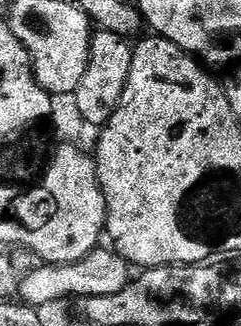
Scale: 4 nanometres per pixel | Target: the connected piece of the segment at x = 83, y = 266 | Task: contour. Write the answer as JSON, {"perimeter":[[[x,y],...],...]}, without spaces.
{"perimeter":[[[100,246],[81,261],[69,265],[52,266],[41,264],[27,277],[20,279],[17,294],[20,301],[28,306],[38,307],[55,301],[78,300],[95,296],[116,295],[127,287],[133,277],[129,262],[125,261],[114,249]]]}

